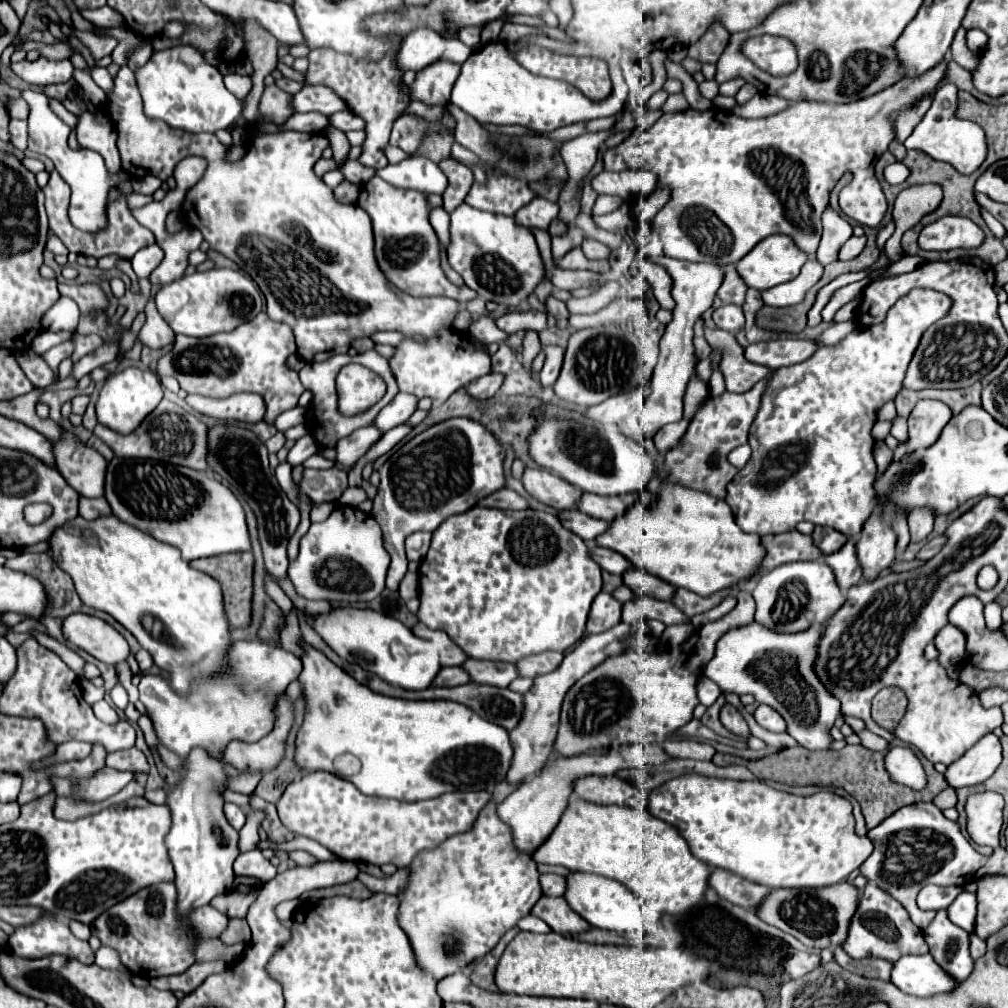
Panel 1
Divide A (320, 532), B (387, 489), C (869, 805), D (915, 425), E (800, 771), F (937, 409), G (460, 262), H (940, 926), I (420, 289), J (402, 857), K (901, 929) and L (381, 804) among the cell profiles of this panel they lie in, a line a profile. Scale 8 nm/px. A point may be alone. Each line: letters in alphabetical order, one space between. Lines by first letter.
A
B
C E
D F
G
H
I
J L
K

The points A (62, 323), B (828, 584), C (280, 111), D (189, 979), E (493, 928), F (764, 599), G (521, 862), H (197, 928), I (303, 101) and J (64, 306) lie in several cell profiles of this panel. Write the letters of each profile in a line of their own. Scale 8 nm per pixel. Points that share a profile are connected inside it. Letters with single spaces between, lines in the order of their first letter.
A J
B F
C
D
E G
H
I

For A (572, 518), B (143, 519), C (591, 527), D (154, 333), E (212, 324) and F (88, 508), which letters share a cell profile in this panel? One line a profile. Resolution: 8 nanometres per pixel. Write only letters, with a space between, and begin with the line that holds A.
A C
B
D
E
F

